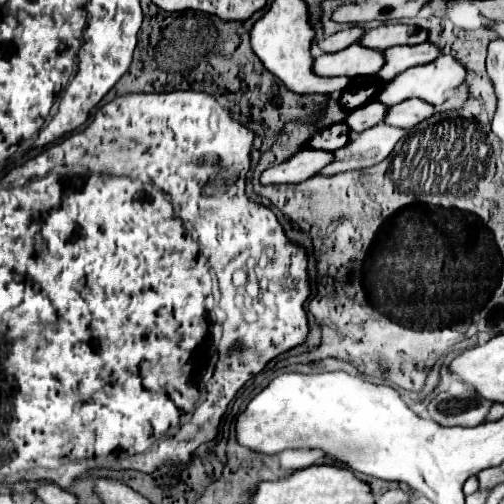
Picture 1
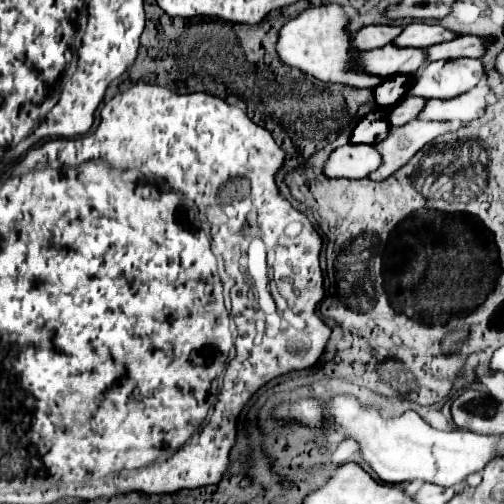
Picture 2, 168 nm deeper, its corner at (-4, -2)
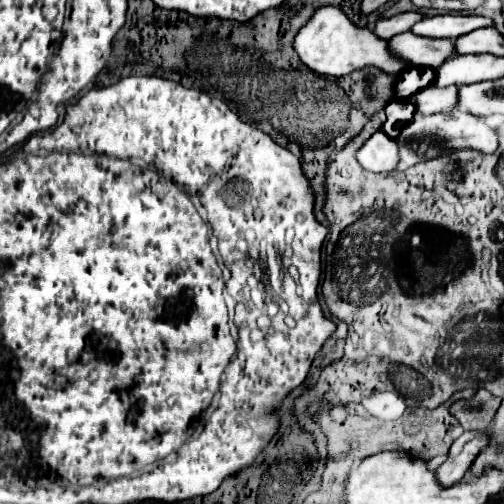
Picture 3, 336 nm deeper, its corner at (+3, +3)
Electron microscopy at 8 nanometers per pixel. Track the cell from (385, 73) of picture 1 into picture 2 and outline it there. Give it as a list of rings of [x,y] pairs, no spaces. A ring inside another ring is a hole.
[[[465,34],[451,42],[441,42],[427,48],[427,60],[453,60],[453,58],[481,58],[487,52],[489,40],[483,36]]]

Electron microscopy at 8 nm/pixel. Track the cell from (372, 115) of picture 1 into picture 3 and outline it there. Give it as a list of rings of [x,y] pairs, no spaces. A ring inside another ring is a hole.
[[[456,85],[454,87],[446,87],[446,89],[438,89],[438,87],[420,89],[418,93],[412,95],[410,101],[416,107],[414,115],[438,113],[438,111],[442,111],[446,107],[456,105]]]

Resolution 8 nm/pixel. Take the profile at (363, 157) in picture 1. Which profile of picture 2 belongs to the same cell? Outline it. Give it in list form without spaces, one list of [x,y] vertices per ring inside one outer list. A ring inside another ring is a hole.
[[[413,120],[405,126],[391,128],[387,140],[377,144],[383,156],[383,166],[369,178],[371,180],[389,178],[401,166],[405,166],[425,144],[433,142],[435,138],[447,132],[451,132],[451,122],[435,122],[435,120]]]

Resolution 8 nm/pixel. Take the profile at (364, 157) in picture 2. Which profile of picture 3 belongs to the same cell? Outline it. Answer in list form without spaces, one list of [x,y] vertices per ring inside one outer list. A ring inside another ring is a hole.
[[[376,131],[358,151],[356,151],[356,159],[358,163],[372,173],[388,173],[396,167],[396,143],[388,137],[384,137],[384,133]]]

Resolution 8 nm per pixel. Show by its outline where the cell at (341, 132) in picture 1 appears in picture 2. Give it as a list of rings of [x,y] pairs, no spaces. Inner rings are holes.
[[[387,110],[369,112],[353,130],[351,142],[353,144],[377,144],[387,138],[391,124],[387,122]]]

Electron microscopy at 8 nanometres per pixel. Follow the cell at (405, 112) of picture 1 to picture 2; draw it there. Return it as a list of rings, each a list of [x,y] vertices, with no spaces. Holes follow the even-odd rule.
[[[475,86],[471,88],[471,92],[463,92],[461,96],[455,96],[451,100],[429,100],[419,118],[467,124],[485,114],[485,108],[489,106],[487,102],[489,92],[491,92],[489,86]]]

